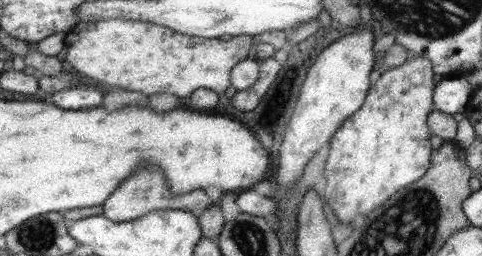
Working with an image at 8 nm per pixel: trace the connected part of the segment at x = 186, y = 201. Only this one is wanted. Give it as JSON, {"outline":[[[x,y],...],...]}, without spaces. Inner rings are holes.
{"outline":[[[140,167],[140,171],[136,171],[132,179],[124,179],[124,183],[116,187],[116,195],[108,197],[106,201],[102,202],[102,209],[104,209],[102,215],[116,223],[132,221],[142,218],[151,211],[164,209],[184,210],[198,216],[208,204],[212,204],[202,189],[188,191],[184,195],[172,195],[164,181],[164,175],[160,173],[160,169],[154,169],[154,167]]]}

